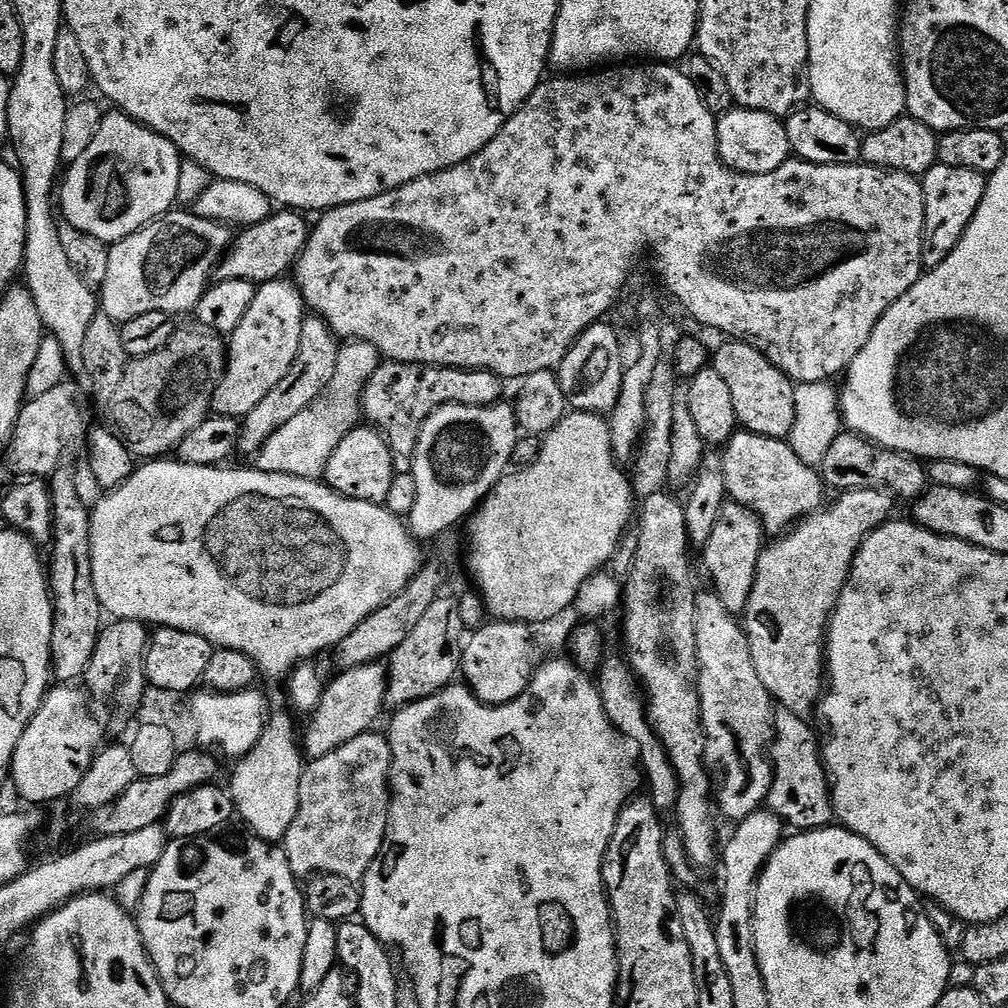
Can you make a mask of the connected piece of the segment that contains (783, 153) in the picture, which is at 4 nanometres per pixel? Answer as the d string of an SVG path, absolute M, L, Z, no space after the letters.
M733 107L716 121L716 150L728 168L746 174L770 174L778 170L793 155L784 120L762 110Z

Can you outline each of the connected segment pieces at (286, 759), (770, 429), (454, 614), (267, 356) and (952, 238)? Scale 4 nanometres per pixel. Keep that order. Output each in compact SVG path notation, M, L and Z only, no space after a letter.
M273 711L257 740L245 756L235 761L230 791L236 803L236 816L248 823L251 835L258 840L283 841L290 830L290 822L298 814L300 787L304 773L305 757L298 743L298 728L284 712Z
M744 338L729 339L729 344L724 344L720 349L715 349L711 357L711 367L722 374L726 386L730 389L730 395L734 402L734 414L736 415L737 425L743 431L753 432L766 438L782 440L791 437L792 427L794 426L794 394L796 393L796 384L782 370L778 370L768 361L768 357L760 351L755 343L749 342Z
M437 598L430 602L426 614L422 614L418 626L410 630L406 642L402 642L402 646L395 648L392 655L387 657L386 700L393 709L434 694L457 679L466 631L464 632L464 620L460 617L459 606L452 600L444 599Z
M281 278L268 280L259 285L254 294L254 302L250 302L250 310L238 322L238 326L230 334L226 347L228 350L228 363L224 370L224 377L216 387L216 393L212 395L212 408L221 416L235 416L243 418L286 378L290 366L294 366L294 358L298 358L298 342L302 338L302 322L306 315L304 297L301 296L299 287L291 279Z
M937 163L925 172L923 186L924 224L921 265L936 267L948 256L972 221L982 198L985 196L987 177L978 171L964 167L952 167L949 164Z

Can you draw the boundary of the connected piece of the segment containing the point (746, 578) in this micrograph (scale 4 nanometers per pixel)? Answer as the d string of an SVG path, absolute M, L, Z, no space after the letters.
M726 502L718 514L718 520L714 522L714 530L710 533L710 540L703 544L704 568L712 579L711 587L722 598L726 610L733 614L743 613L747 606L747 599L750 598L751 588L754 586L755 571L758 570L760 551L766 545L766 533L760 516L753 508L747 508L735 502Z

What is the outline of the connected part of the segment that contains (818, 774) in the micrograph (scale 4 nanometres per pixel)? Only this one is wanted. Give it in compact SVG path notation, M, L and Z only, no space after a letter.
M780 708L774 716L774 735L770 740L772 778L766 808L792 830L827 828L834 820L832 792L828 786L828 771L824 769L822 744L819 739L816 741L808 723L805 717Z

